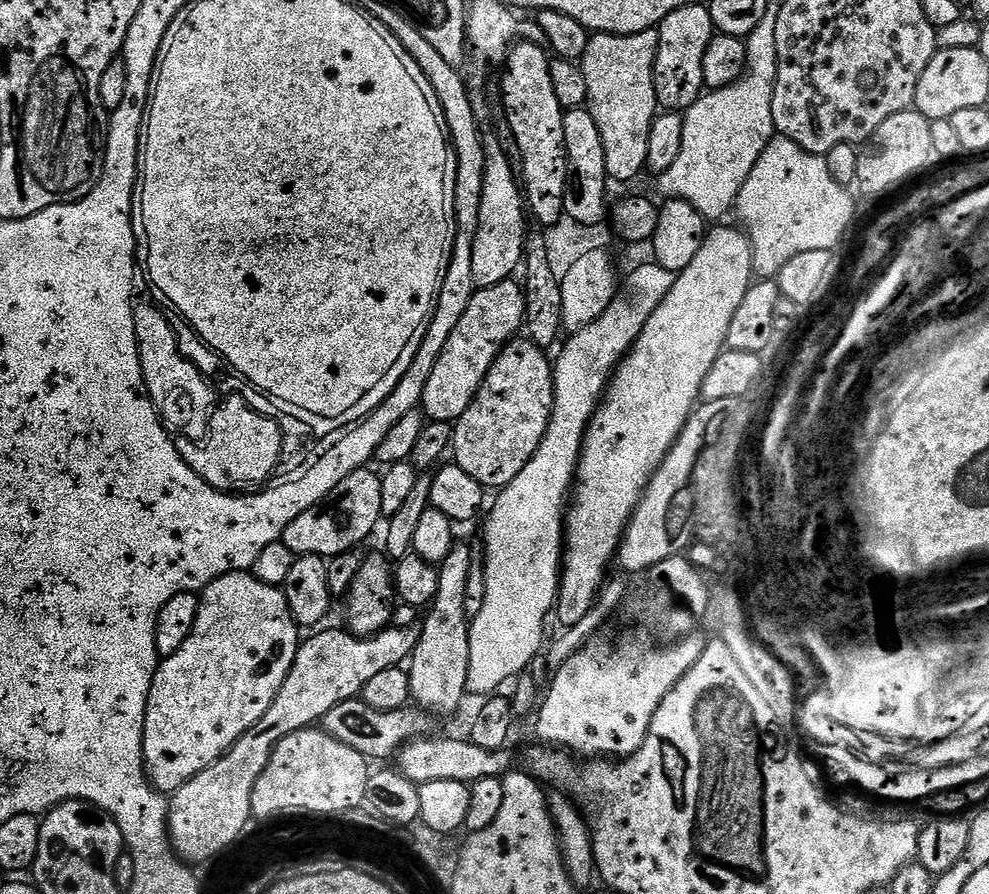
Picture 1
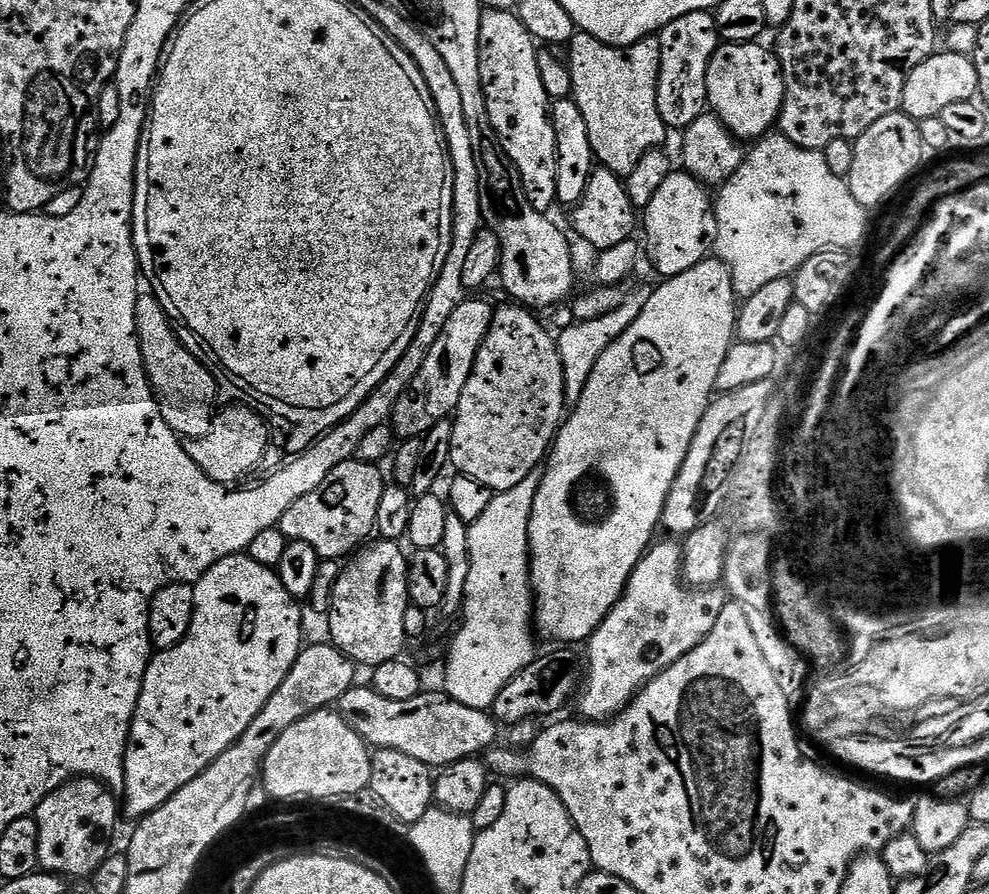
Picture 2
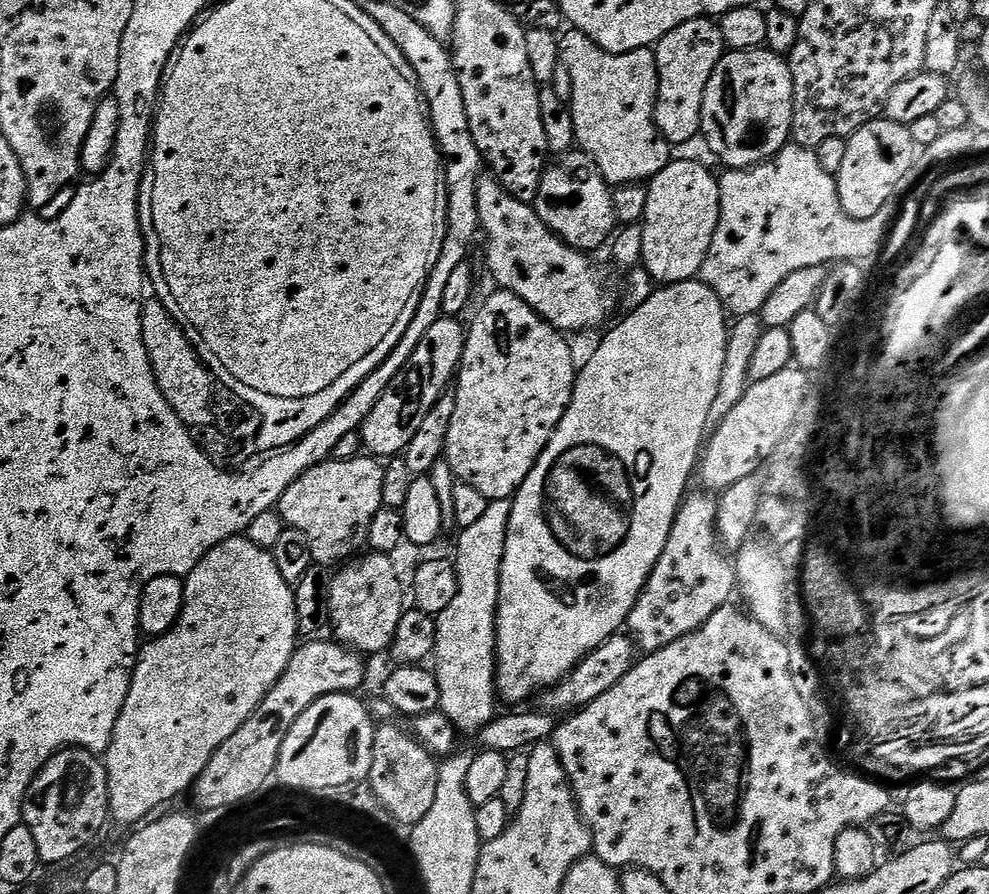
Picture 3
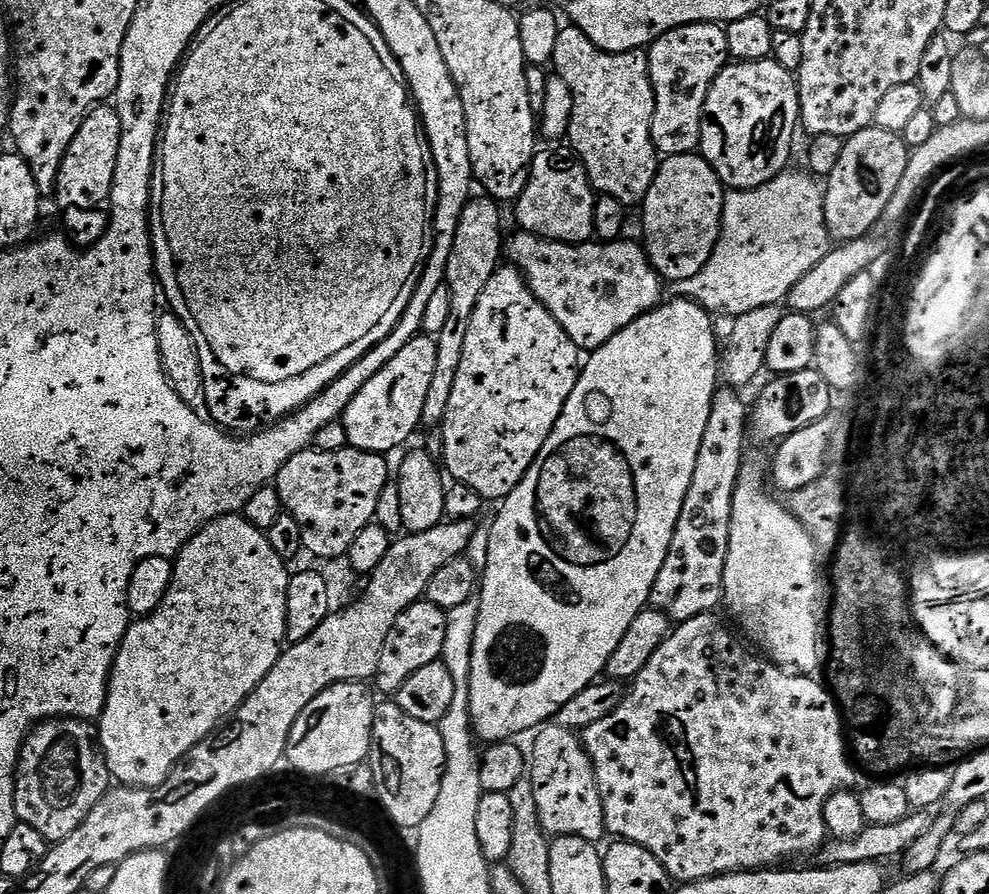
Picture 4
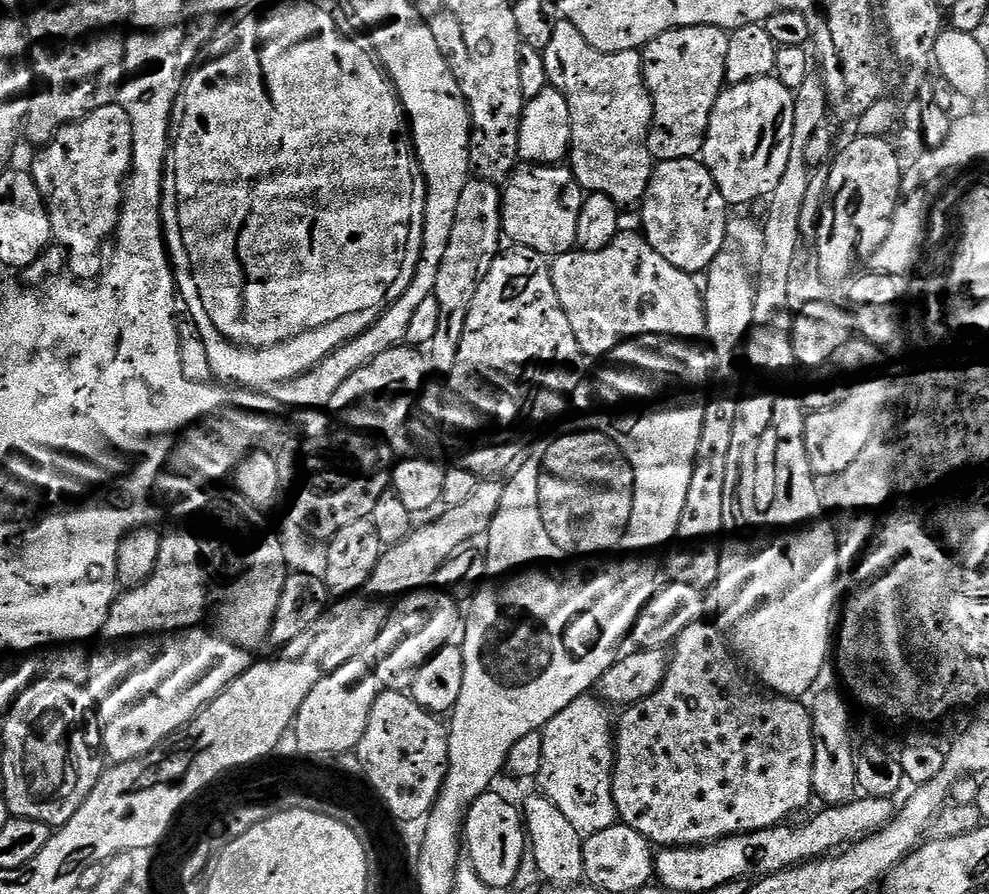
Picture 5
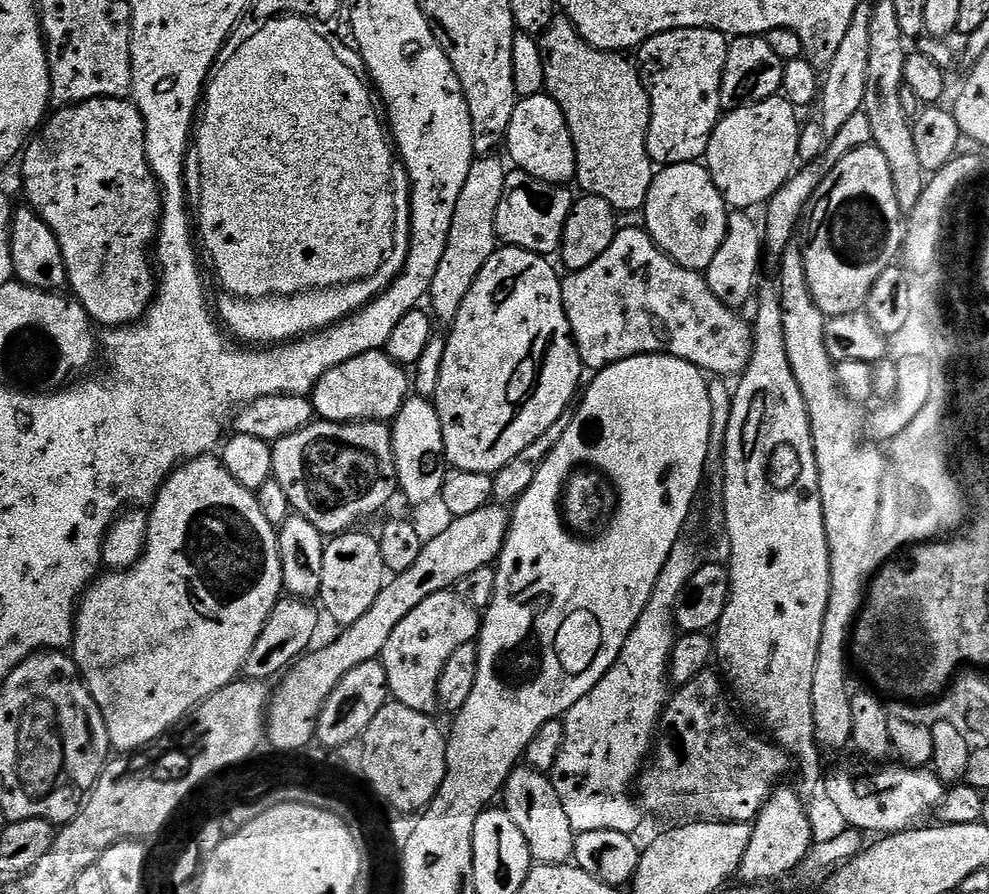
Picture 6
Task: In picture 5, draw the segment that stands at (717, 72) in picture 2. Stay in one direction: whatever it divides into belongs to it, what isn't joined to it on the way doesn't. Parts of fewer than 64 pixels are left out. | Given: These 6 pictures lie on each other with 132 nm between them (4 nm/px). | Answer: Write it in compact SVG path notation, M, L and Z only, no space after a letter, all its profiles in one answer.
M775 75L763 76L762 78L754 78L750 82L742 82L741 84L733 84L725 87L721 92L718 102L714 102L714 110L710 114L710 126L706 134L706 142L704 143L704 151L702 153L702 162L710 170L710 174L714 178L714 182L718 186L718 190L722 194L722 198L729 206L736 204L752 204L755 200L763 201L765 198L771 197L774 186L778 186L782 174L786 170L786 162L790 162L790 150L794 142L794 106L796 105L796 97L794 92L787 88Z

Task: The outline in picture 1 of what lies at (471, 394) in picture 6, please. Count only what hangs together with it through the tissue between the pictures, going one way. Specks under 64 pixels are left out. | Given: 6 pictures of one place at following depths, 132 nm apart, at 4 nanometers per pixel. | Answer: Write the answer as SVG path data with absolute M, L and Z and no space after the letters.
M513 338L498 354L486 374L474 402L455 421L451 455L454 463L474 482L499 490L514 482L522 466L534 458L534 450L546 434L554 402L553 361L545 349L529 338Z

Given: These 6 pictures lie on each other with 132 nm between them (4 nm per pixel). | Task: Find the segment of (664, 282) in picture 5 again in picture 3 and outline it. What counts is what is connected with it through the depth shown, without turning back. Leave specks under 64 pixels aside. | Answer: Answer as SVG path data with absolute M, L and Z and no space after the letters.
M481 175L478 181L478 218L482 236L488 239L488 268L499 287L512 292L526 302L553 328L565 333L580 332L583 328L596 328L612 311L618 308L618 292L608 288L604 276L591 264L589 257L564 243L538 218L531 203L514 198L503 184L491 175Z

